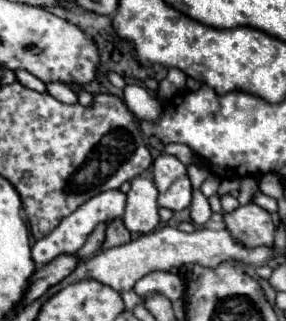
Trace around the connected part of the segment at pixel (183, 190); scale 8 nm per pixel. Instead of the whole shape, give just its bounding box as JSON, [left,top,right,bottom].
[153,154,193,212]

